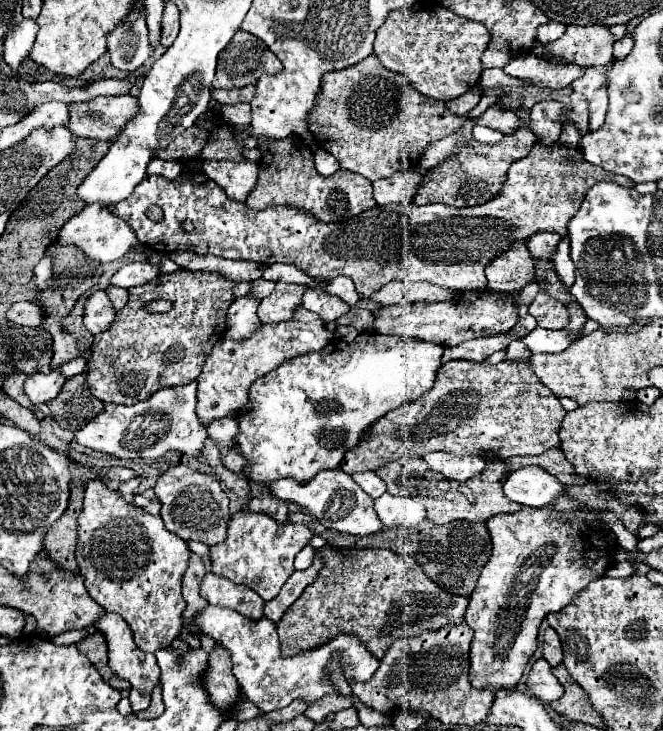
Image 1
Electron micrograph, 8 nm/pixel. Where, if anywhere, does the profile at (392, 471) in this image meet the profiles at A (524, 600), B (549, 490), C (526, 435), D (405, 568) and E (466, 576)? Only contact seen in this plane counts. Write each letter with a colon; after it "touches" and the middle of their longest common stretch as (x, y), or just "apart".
A: touches (503, 513)
B: touches (509, 498)
C: touches (398, 459)
D: apart
E: touches (454, 521)

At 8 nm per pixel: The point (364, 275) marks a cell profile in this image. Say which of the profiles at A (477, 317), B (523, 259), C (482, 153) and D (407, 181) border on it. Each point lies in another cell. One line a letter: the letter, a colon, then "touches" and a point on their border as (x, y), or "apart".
A: touches (471, 289)
B: touches (496, 257)
C: touches (488, 199)
D: touches (395, 203)

